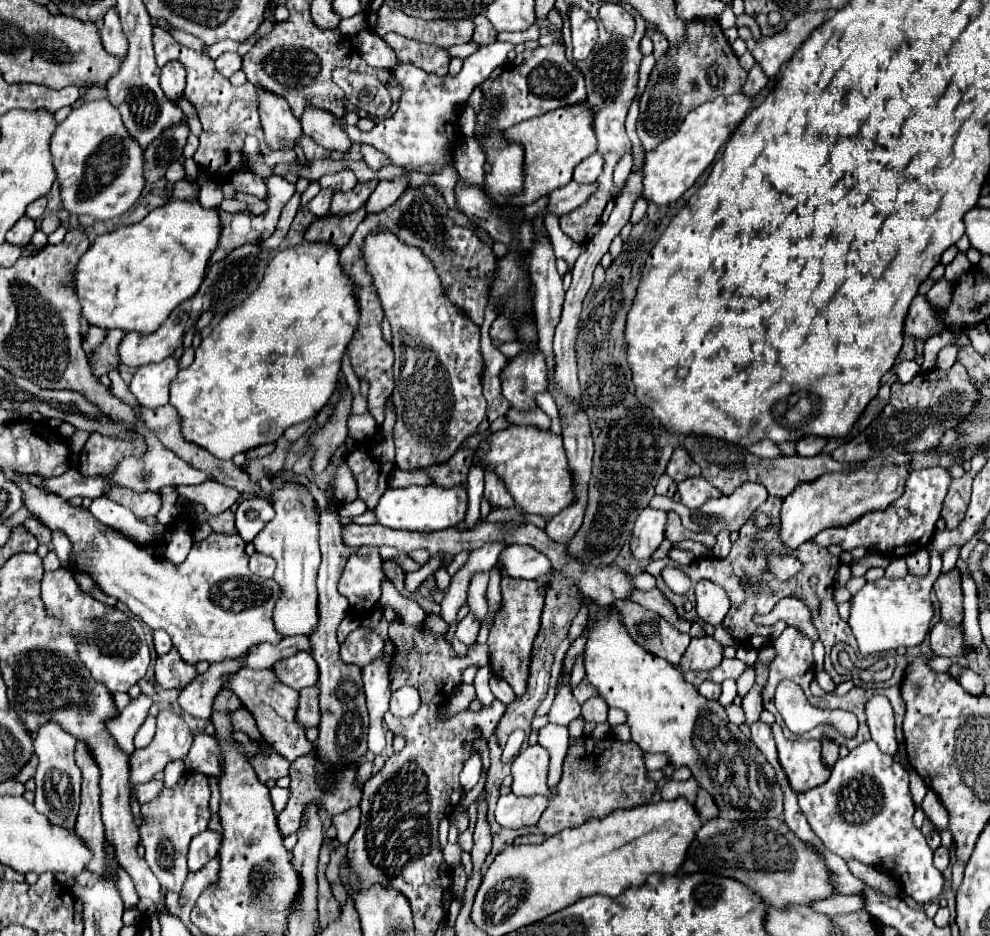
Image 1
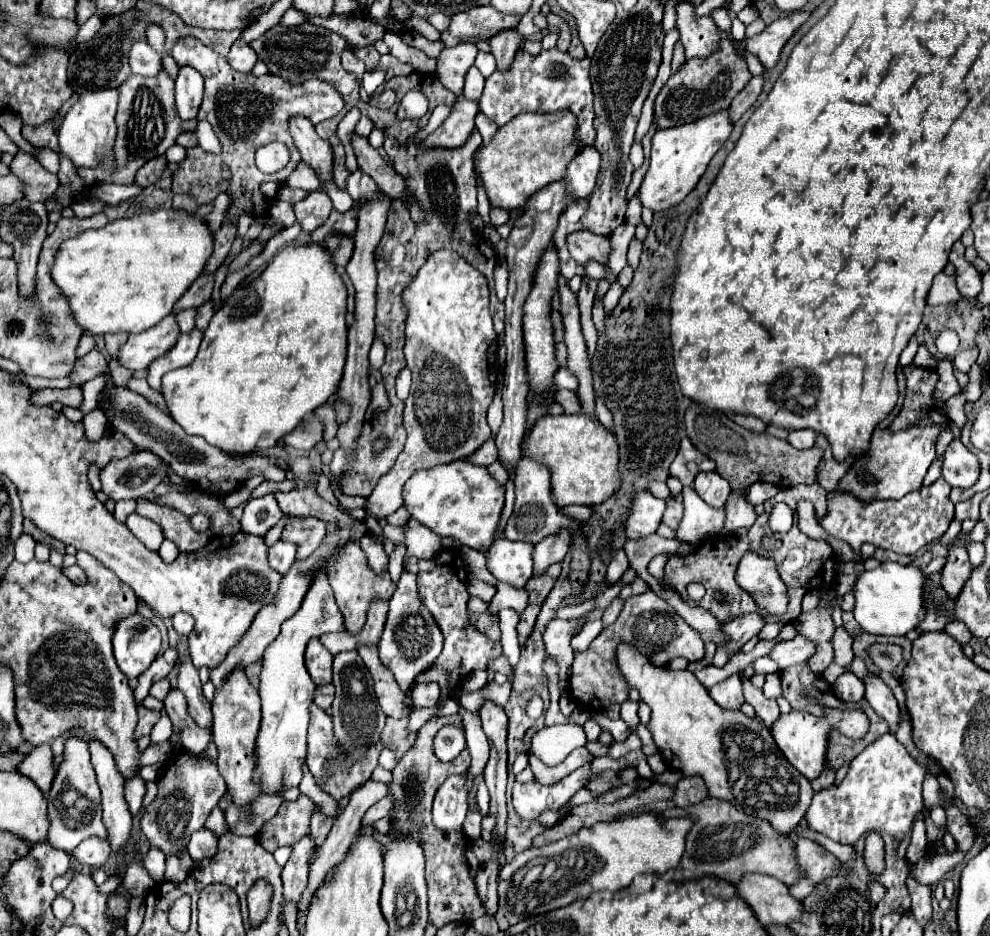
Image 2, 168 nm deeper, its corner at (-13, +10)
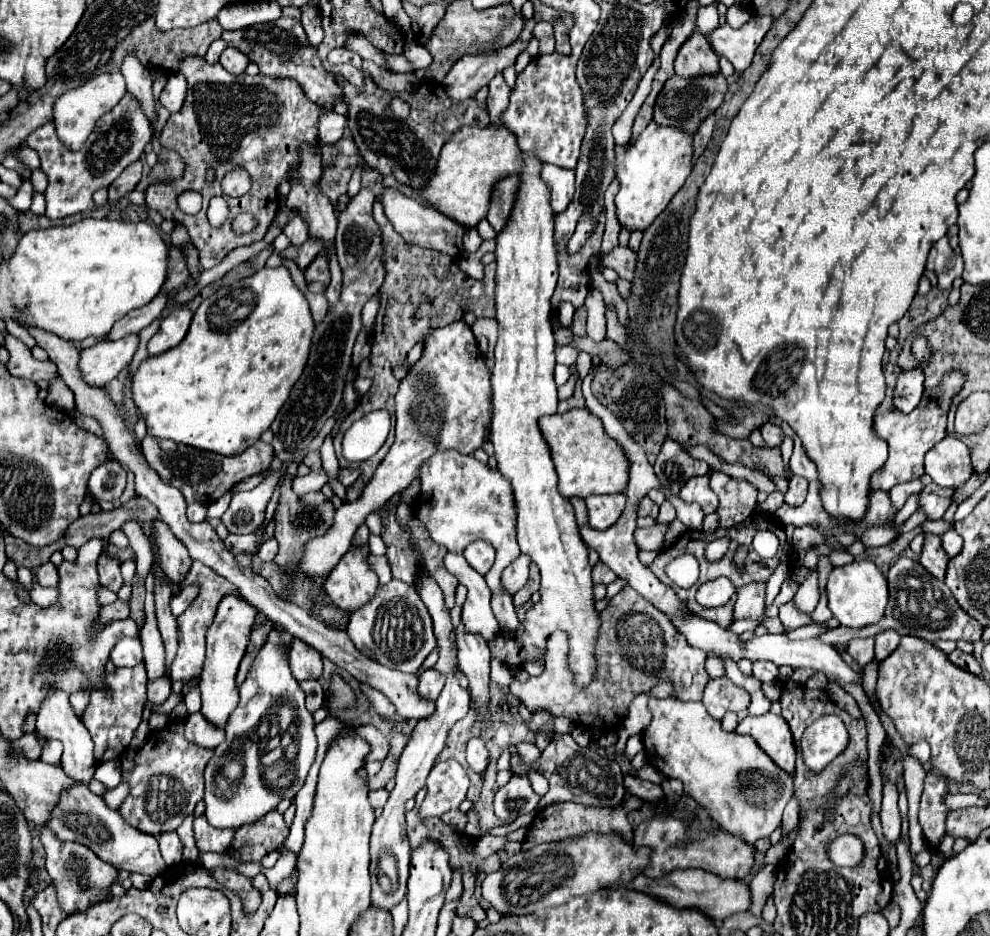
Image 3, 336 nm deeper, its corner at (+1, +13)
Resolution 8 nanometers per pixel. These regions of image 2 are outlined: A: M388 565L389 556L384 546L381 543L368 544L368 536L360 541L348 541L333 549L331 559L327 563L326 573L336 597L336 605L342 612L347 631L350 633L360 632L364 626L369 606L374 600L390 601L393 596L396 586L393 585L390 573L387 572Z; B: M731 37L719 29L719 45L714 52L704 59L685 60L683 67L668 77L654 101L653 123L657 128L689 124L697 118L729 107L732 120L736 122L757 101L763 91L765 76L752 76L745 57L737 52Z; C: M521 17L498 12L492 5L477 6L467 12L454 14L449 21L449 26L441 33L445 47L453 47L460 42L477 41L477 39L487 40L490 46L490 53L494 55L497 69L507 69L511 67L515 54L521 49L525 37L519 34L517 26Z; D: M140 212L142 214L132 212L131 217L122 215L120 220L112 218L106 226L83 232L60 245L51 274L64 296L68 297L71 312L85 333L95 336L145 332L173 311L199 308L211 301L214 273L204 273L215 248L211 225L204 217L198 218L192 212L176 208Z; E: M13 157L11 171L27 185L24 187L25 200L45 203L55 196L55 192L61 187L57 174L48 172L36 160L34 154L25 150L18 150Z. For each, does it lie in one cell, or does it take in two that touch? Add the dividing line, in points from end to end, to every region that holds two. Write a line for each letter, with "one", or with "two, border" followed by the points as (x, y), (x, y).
A: two, border (359, 541), (358, 545), (364, 554), (367, 566), (377, 574), (386, 572)
B: two, border (753, 77), (731, 100), (730, 106)
C: two, border (516, 28), (504, 28), (487, 40)
D: two, border (203, 273), (175, 302), (174, 310)
E: one

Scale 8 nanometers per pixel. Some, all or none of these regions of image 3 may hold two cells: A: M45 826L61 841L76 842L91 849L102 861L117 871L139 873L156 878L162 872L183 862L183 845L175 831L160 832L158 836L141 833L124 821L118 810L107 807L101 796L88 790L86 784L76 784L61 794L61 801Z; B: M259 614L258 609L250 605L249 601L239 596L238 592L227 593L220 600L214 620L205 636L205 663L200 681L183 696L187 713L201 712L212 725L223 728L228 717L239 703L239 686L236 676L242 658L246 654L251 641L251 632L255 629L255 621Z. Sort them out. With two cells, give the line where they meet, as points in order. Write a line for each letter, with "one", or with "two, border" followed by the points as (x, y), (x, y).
A: two, border (157, 836), (159, 853), (167, 867)
B: two, border (199, 683), (200, 697), (200, 711)

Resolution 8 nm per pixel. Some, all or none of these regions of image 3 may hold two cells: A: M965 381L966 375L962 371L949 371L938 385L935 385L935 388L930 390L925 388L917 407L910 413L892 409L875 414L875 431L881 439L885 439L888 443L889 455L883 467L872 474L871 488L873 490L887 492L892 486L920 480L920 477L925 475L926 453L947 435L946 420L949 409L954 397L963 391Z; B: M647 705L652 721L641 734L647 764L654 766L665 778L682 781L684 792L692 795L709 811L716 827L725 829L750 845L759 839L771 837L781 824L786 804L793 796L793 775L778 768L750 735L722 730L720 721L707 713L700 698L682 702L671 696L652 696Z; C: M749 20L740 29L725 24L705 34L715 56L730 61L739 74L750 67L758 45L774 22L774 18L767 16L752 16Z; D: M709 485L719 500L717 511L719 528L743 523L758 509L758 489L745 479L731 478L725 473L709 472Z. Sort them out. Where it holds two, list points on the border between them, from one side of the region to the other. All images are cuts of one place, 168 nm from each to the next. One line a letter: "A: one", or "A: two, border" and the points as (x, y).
A: one
B: one
C: one
D: one

